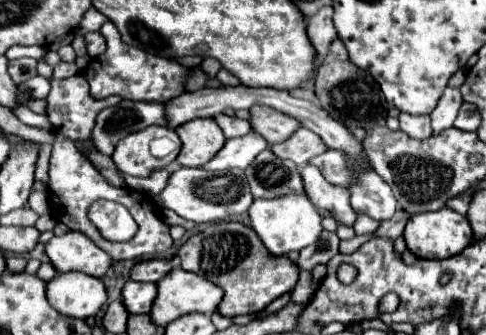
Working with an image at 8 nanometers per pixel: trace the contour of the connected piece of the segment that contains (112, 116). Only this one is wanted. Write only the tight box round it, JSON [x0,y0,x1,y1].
[92,101,166,155]

